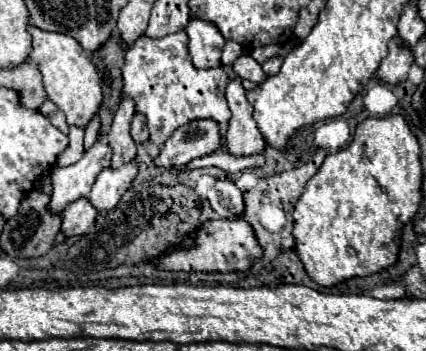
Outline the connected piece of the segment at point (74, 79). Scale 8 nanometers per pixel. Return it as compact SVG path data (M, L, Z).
M28 26L28 32L32 36L30 62L36 62L38 70L42 72L48 100L52 100L66 114L66 122L70 126L84 128L94 118L102 102L100 76L90 62L88 52L84 52L82 46L68 34L46 32L36 26Z

